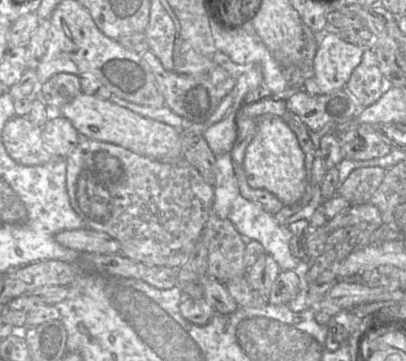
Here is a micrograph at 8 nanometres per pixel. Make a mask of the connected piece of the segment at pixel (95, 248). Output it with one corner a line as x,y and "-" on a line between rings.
88,228
63,230
55,234
54,240
79,253
118,254
121,251
120,243
109,234

